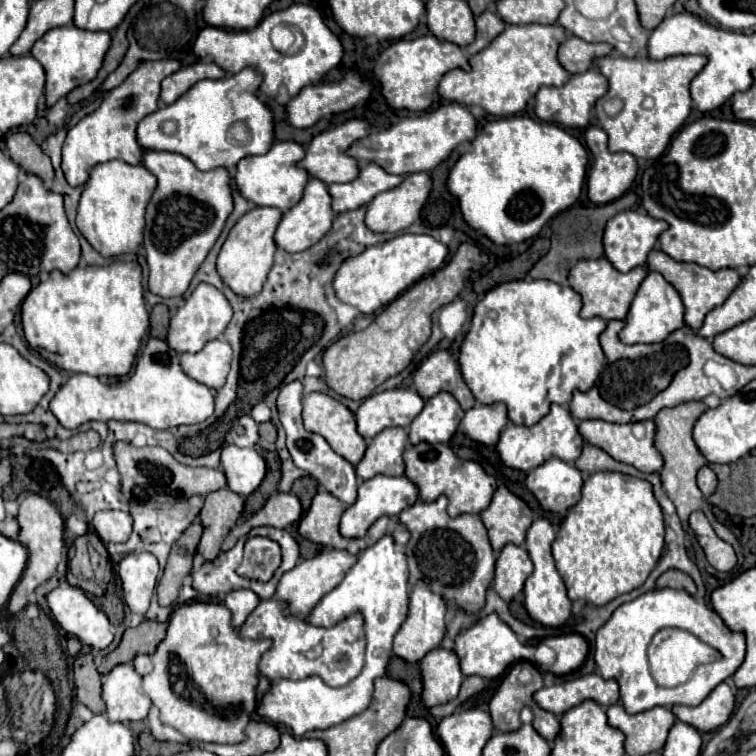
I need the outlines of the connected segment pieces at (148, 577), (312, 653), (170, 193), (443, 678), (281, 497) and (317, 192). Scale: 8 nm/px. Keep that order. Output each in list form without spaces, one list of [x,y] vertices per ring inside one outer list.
[[[130,553],[120,561],[118,575],[122,579],[124,601],[132,613],[144,615],[154,595],[160,567],[152,553]]]
[[[268,599],[268,601],[260,601],[260,605],[250,613],[250,617],[246,619],[246,623],[238,629],[240,637],[248,637],[248,639],[272,639],[272,647],[270,651],[266,651],[260,659],[260,673],[264,673],[264,677],[268,677],[270,681],[278,681],[278,679],[304,679],[310,675],[320,675],[324,679],[326,685],[330,687],[342,687],[348,681],[352,681],[354,677],[360,675],[362,667],[364,667],[364,621],[360,617],[360,613],[340,621],[338,625],[326,629],[326,627],[312,627],[306,625],[306,621],[302,617],[286,617],[284,613],[284,603],[278,599]]]
[[[146,151],[144,155],[144,167],[156,175],[158,185],[154,189],[154,195],[146,209],[146,231],[144,231],[144,249],[146,249],[146,261],[150,269],[148,287],[152,293],[160,297],[178,297],[184,295],[188,289],[196,269],[206,259],[208,251],[216,243],[218,235],[222,233],[224,221],[232,213],[232,189],[230,189],[230,175],[224,167],[210,169],[210,171],[198,171],[190,159],[182,157],[180,153],[170,151]]]
[[[442,647],[426,653],[420,661],[422,671],[422,695],[420,703],[424,707],[434,707],[456,699],[464,675],[460,671],[460,661],[454,651]]]
[[[274,493],[266,505],[254,513],[250,519],[242,521],[240,525],[236,525],[228,537],[224,539],[224,545],[222,545],[222,551],[228,551],[236,545],[236,541],[246,535],[250,529],[254,527],[262,527],[262,525],[270,525],[270,527],[280,527],[284,529],[286,525],[298,521],[302,515],[302,507],[300,507],[300,501],[296,495],[290,495],[290,493]]]
[[[310,179],[304,187],[300,203],[296,203],[292,209],[288,209],[282,215],[276,235],[274,235],[276,245],[288,253],[298,253],[298,251],[306,251],[308,247],[318,243],[332,227],[334,211],[330,207],[330,203],[332,203],[332,197],[328,195],[328,187],[324,183],[320,183],[320,179]]]

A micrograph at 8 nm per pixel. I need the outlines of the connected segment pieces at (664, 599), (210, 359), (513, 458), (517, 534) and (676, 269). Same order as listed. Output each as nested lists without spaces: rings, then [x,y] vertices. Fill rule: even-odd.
[[[654,589],[654,591],[640,595],[638,599],[630,601],[630,603],[624,603],[622,607],[618,607],[614,611],[610,621],[596,635],[594,659],[596,659],[598,673],[604,679],[618,681],[620,703],[626,709],[626,713],[640,713],[640,711],[646,711],[646,709],[652,709],[658,705],[670,707],[670,705],[696,705],[696,703],[700,703],[700,699],[704,699],[704,695],[708,695],[708,691],[712,691],[712,687],[722,683],[726,677],[734,675],[734,671],[744,661],[744,651],[746,651],[744,635],[730,631],[724,625],[724,621],[708,605],[696,603],[692,599],[692,595],[688,595],[686,591]],[[668,627],[682,629],[682,631],[696,635],[702,643],[720,651],[722,659],[714,661],[710,665],[696,667],[694,675],[684,685],[678,685],[672,689],[654,685],[652,675],[650,675],[650,663],[646,657],[646,649],[648,649],[652,637],[660,629],[668,629]]]
[[[214,339],[208,341],[206,347],[198,353],[182,353],[180,367],[188,377],[204,383],[206,387],[220,389],[226,383],[230,371],[230,359],[232,359],[232,347],[226,341]]]
[[[554,403],[550,407],[550,413],[546,417],[542,417],[532,427],[512,425],[510,423],[502,431],[500,441],[496,445],[496,451],[498,451],[498,455],[500,455],[500,459],[502,459],[502,463],[506,467],[512,467],[512,469],[518,469],[518,471],[528,471],[528,469],[538,467],[540,463],[544,463],[550,457],[558,457],[558,459],[562,459],[566,463],[574,463],[580,457],[582,445],[584,445],[584,439],[580,437],[576,421],[572,419],[572,415],[568,413],[566,407]]]
[[[500,485],[494,491],[492,503],[480,513],[480,517],[488,529],[494,553],[500,553],[500,549],[508,543],[524,543],[526,531],[532,525],[534,515],[520,497],[516,497],[504,485]]]
[[[652,249],[650,251],[650,255],[646,259],[646,267],[650,271],[658,271],[680,293],[682,303],[684,303],[684,321],[694,331],[698,331],[702,327],[706,313],[712,307],[718,307],[720,303],[724,303],[724,299],[728,299],[728,295],[740,283],[740,275],[734,269],[718,269],[718,271],[712,271],[712,269],[700,267],[696,263],[680,263],[680,261],[674,261],[672,257],[668,257],[666,253],[662,253],[660,249]]]

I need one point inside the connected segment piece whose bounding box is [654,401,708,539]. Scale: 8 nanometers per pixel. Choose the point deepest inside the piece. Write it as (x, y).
(682, 459)

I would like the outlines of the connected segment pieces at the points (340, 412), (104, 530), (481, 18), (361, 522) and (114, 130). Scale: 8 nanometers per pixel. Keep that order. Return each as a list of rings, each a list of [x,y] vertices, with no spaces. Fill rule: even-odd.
[[[310,393],[308,397],[304,397],[302,401],[302,419],[304,419],[304,427],[312,433],[318,433],[322,435],[330,447],[340,455],[344,457],[350,465],[358,465],[360,459],[364,457],[364,451],[366,451],[366,443],[362,439],[362,435],[358,433],[356,426],[355,416],[336,399],[332,399],[330,395],[326,393]]]
[[[98,511],[92,525],[104,543],[124,543],[132,533],[132,515],[126,511]]]
[[[492,9],[478,15],[476,17],[476,39],[470,45],[466,45],[468,55],[474,55],[474,53],[482,51],[484,47],[488,47],[488,43],[496,35],[500,35],[500,31],[504,31],[504,27],[506,27],[506,23]]]
[[[376,475],[376,477],[368,479],[368,481],[364,481],[362,487],[358,487],[358,499],[356,499],[356,503],[350,505],[344,511],[342,519],[340,519],[340,533],[342,533],[342,537],[364,537],[366,531],[368,531],[368,527],[376,519],[380,519],[384,515],[388,515],[388,517],[398,515],[400,511],[404,511],[406,507],[414,505],[416,501],[418,501],[418,489],[416,489],[416,485],[408,477]]]
[[[162,59],[162,61],[142,61],[126,79],[122,85],[112,89],[108,97],[102,101],[102,105],[86,115],[78,125],[74,125],[64,141],[62,147],[62,171],[68,181],[68,185],[78,187],[86,183],[86,177],[90,169],[98,163],[106,163],[112,159],[122,159],[130,165],[138,165],[142,159],[142,149],[136,141],[136,125],[140,119],[144,119],[148,113],[154,113],[158,109],[158,97],[160,97],[160,83],[166,75],[178,71],[182,65],[176,59]]]

